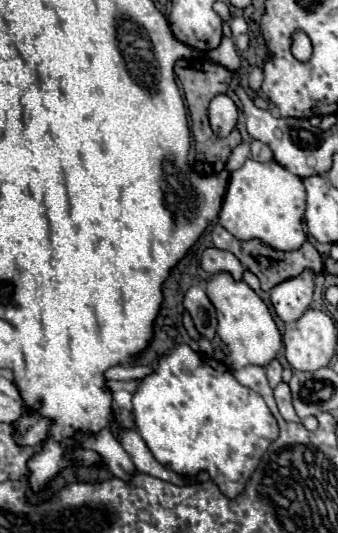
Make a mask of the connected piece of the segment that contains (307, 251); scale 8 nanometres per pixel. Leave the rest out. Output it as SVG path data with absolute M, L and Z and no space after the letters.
M218 222L214 224L214 230L212 230L212 238L214 238L214 246L216 248L222 248L222 250L230 250L250 272L254 272L262 284L262 290L272 290L276 284L280 284L282 280L288 280L296 274L300 274L304 268L310 268L314 270L314 274L320 274L322 272L322 256L320 252L310 244L306 242L300 250L294 250L294 252L280 252L280 250L274 250L266 244L262 244L260 240L250 240L250 242L242 242L238 238L234 238L226 228L222 228Z

